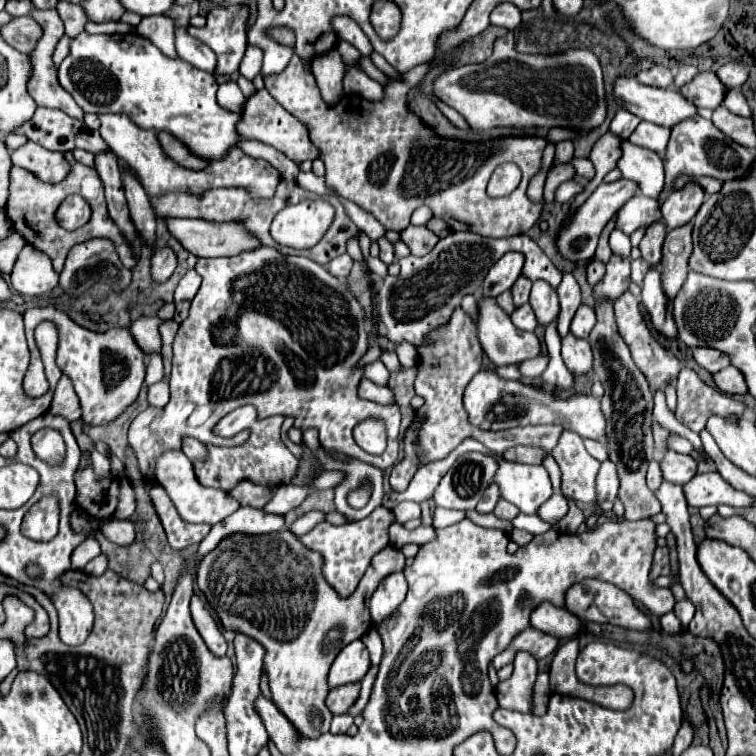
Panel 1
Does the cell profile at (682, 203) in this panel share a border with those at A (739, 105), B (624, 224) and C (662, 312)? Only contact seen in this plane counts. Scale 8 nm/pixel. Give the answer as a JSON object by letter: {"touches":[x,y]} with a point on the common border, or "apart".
{"A":"apart","B":{"touches":[661,212]},"C":"apart"}

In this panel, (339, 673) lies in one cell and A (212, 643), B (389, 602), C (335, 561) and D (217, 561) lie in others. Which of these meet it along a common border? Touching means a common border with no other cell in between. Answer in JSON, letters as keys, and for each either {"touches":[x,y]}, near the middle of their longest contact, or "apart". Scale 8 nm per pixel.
{"A":"apart","B":"apart","C":"apart","D":{"touches":[335,658]}}

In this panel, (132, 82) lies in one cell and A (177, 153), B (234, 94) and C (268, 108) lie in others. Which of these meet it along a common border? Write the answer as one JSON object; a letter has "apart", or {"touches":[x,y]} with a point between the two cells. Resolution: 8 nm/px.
{"A":{"touches":[183,144]},"B":{"touches":[222,106]},"C":{"touches":[237,128]}}

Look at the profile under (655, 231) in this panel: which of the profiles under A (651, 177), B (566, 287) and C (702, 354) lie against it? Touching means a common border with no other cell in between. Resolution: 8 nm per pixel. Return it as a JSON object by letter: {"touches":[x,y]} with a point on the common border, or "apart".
{"A":"apart","B":"apart","C":"apart"}

